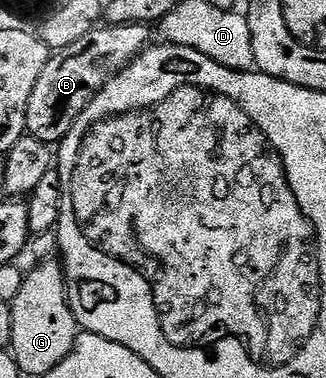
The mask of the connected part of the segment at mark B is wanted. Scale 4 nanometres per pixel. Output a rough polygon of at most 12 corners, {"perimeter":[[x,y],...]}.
{"perimeter":[[99,24],[54,51],[28,135],[62,142],[96,92],[147,49],[147,26]]}

